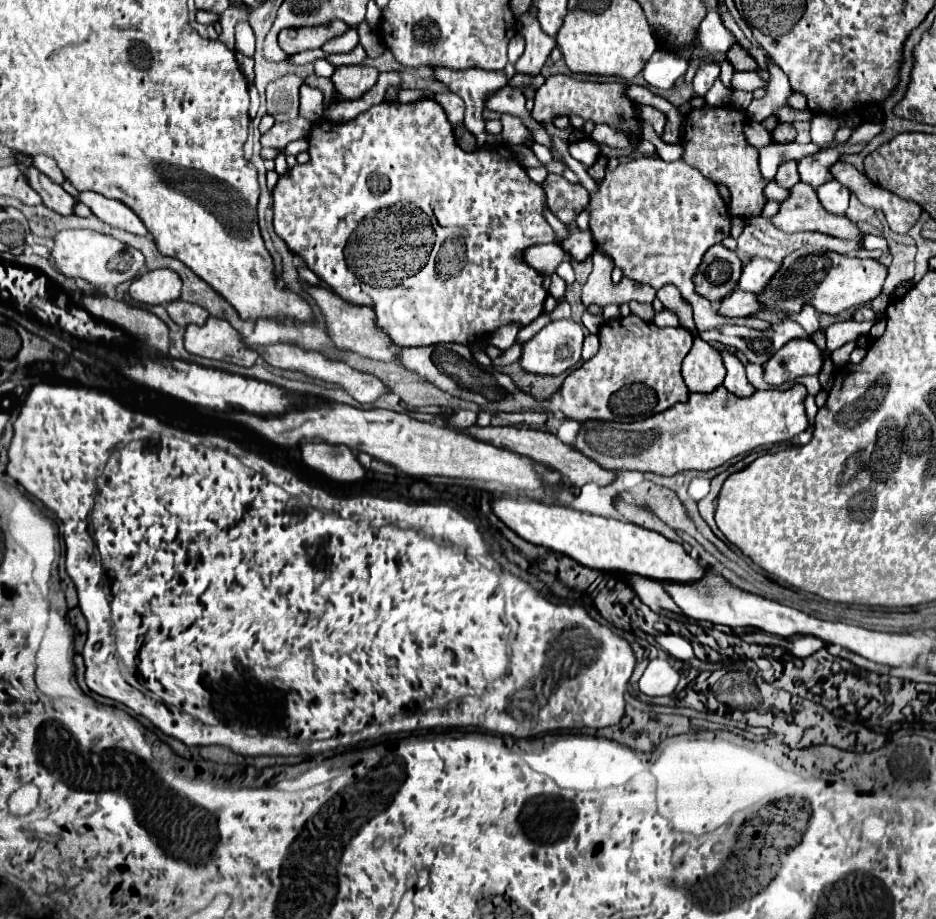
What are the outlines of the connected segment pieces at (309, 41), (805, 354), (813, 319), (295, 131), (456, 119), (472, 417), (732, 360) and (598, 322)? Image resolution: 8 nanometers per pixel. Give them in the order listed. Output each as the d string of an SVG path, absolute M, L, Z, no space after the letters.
M334 21L332 25L320 25L320 27L304 27L304 29L282 29L278 35L280 47L288 53L300 53L306 49L318 49L326 41L340 37L348 25L344 21Z
M792 339L764 365L764 381L776 387L802 375L818 375L822 363L824 353L816 343L810 339Z
M804 305L804 309L800 311L800 313L796 313L796 315L786 315L788 319L792 319L792 321L798 321L804 329L806 329L806 333L808 335L812 335L814 331L818 331L820 329L820 323L818 323L818 315L816 315L816 311L810 307L810 305Z
M298 117L296 121L276 123L268 133L262 135L262 145L264 145L264 147L284 149L290 141L302 137L302 129L310 129L310 127L312 127L310 121L306 121L304 117Z
M452 91L436 93L432 99L434 99L438 105L442 105L444 113L448 115L448 119L450 119L450 123L454 128L463 126L465 104L456 93L452 93Z
M460 409L460 411L456 411L456 413L452 413L450 417L448 417L448 427L454 427L454 429L460 429L460 431L464 431L464 429L468 429L468 427L472 427L474 423L476 423L476 413L474 411L466 411L466 409Z
M722 351L722 359L726 365L726 379L724 379L724 387L728 389L728 393L736 395L736 397L750 397L756 389L748 383L746 379L746 371L744 365L740 363L740 359L728 351Z
M586 310L582 316L582 323L591 334L597 334L605 320L602 315L592 315Z

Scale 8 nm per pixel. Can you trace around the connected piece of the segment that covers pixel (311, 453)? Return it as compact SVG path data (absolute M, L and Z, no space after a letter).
M324 441L306 443L302 445L302 459L308 467L338 483L356 483L366 473L346 445L330 445Z

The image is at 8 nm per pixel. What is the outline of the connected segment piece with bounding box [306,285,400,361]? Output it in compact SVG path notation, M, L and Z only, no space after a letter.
M306 285L306 291L320 305L320 309L322 309L322 313L326 317L326 323L328 323L330 337L332 337L332 341L334 341L334 345L338 349L354 351L354 353L358 353L362 357L370 357L370 359L376 359L376 361L398 361L400 347L396 347L392 343L392 339L378 329L376 311L372 307L344 303L336 293L332 293L326 287L310 287L310 285Z

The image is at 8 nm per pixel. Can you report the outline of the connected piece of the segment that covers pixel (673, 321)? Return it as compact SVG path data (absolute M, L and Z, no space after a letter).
M664 309L662 313L656 313L654 323L656 323L658 327L678 327L678 325L680 325L680 323L678 323L678 317L676 317L672 311L668 311L668 309Z

